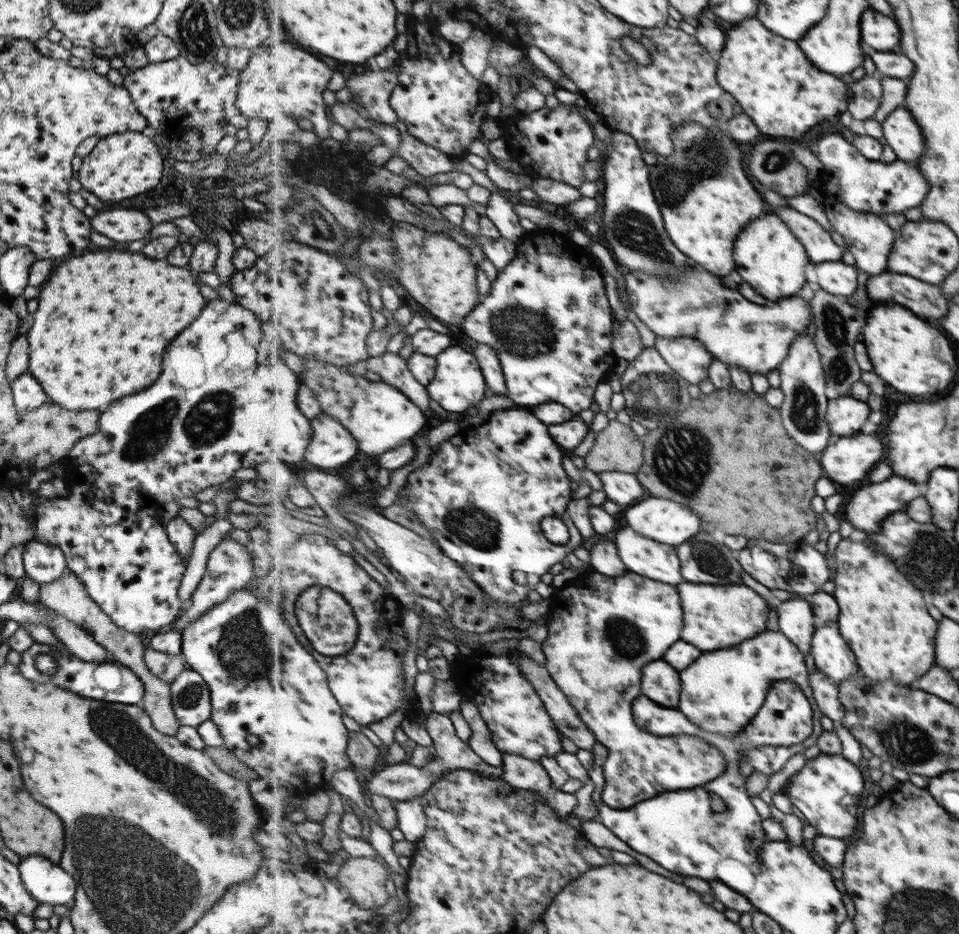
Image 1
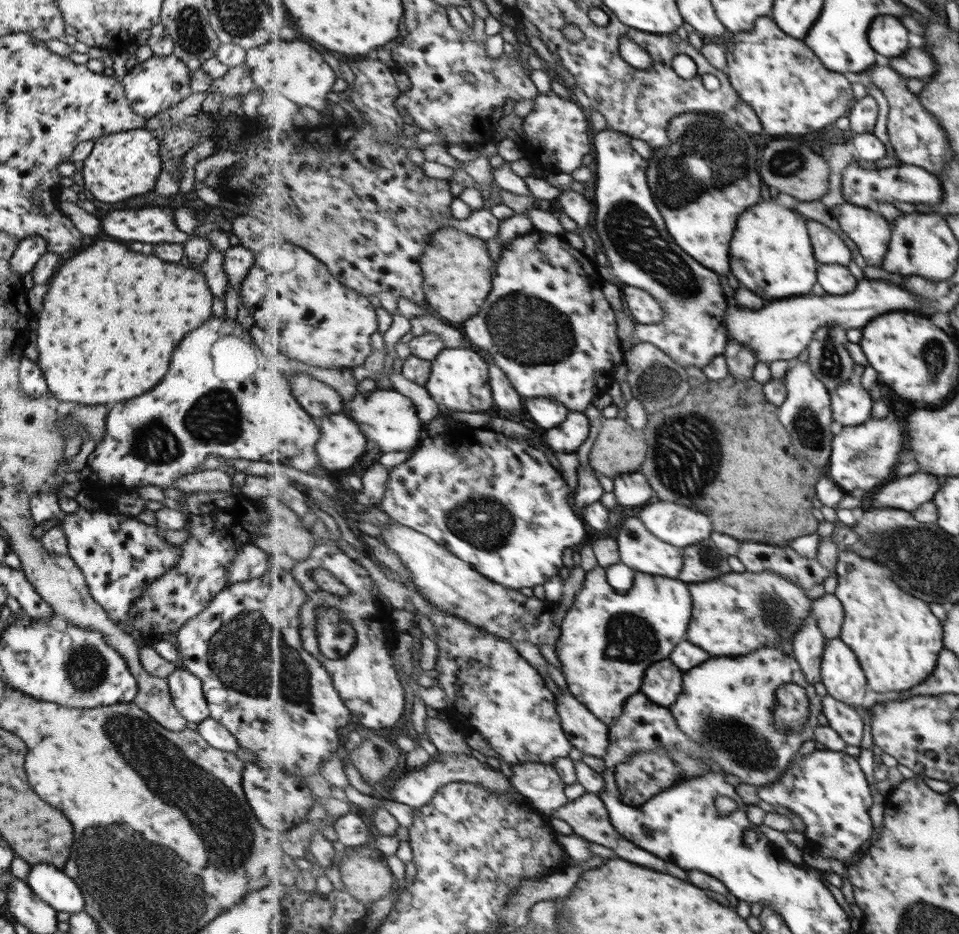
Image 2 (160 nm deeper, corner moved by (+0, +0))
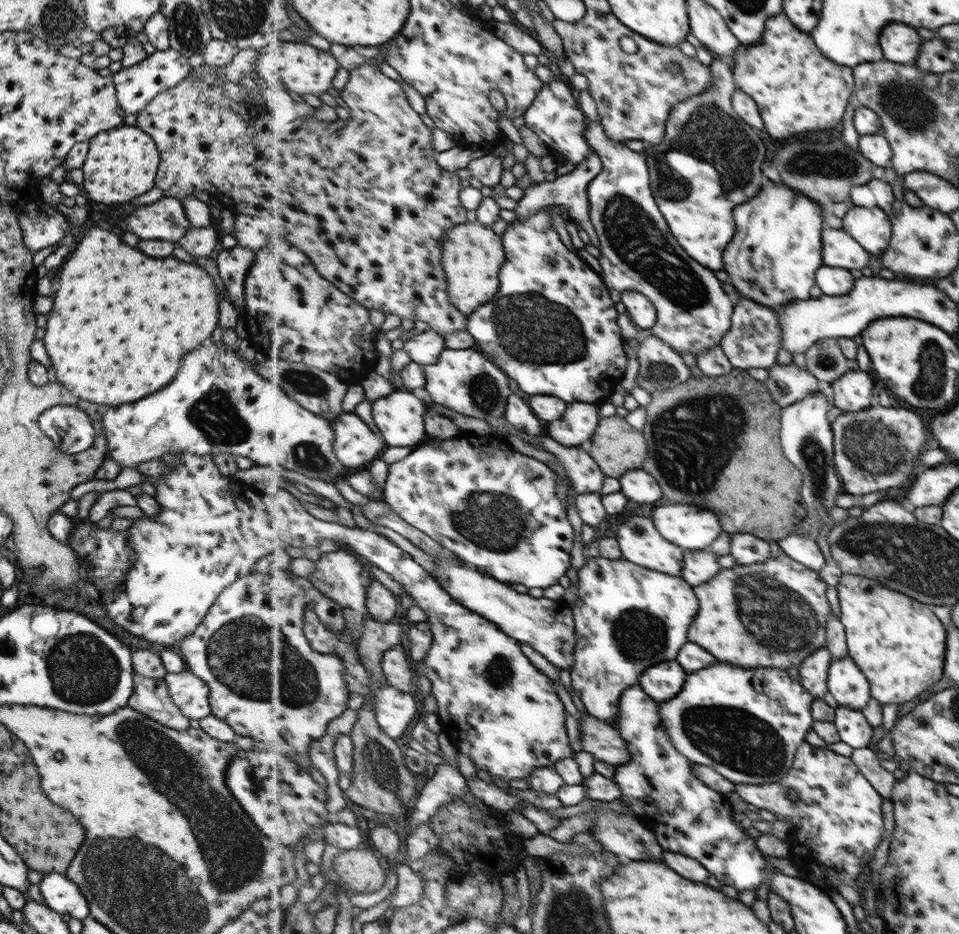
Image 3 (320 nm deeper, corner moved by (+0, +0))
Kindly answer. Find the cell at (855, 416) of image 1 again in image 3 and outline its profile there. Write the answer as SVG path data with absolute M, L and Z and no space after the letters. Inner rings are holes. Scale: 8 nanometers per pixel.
M855 370L855 372L846 372L841 378L831 383L833 389L833 400L835 406L841 410L841 414L848 412L859 412L875 404L873 400L873 378L867 372Z

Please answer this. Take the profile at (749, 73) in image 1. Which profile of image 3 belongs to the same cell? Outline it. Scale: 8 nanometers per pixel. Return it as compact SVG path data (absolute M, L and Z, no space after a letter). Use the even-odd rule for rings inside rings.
M784 12L766 20L766 32L761 42L743 46L743 54L739 54L739 68L735 68L735 78L739 89L743 88L749 96L753 96L761 108L761 114L767 124L767 132L775 138L789 138L791 134L799 134L805 130L823 130L839 124L847 112L849 98L853 96L856 82L853 68L837 66L834 60L825 58L811 33L796 27Z

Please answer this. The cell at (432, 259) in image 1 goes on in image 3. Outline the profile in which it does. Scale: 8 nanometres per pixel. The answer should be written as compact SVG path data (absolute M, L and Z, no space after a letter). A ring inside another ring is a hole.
M481 221L457 225L446 232L443 255L443 270L447 276L447 294L463 314L470 315L484 304L490 303L499 293L499 274L505 265L506 249L502 236L486 227Z

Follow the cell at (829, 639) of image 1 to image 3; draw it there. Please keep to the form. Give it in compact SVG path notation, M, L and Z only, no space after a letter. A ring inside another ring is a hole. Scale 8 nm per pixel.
M849 654L831 663L828 687L839 706L860 710L871 702L870 680Z

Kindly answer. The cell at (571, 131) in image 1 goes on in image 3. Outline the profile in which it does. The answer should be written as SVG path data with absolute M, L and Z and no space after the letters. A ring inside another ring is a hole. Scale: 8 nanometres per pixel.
M558 78L545 84L539 91L534 103L526 110L523 119L531 130L534 130L551 149L562 154L567 161L578 165L590 155L591 146L587 144L586 139L588 119L579 108L579 102L573 96L571 88L559 82Z

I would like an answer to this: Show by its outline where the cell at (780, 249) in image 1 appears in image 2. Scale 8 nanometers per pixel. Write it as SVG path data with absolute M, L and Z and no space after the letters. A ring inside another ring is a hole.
M763 200L747 208L739 218L739 228L731 244L731 268L739 282L767 300L809 294L818 280L818 260L813 254L808 219L775 200Z

